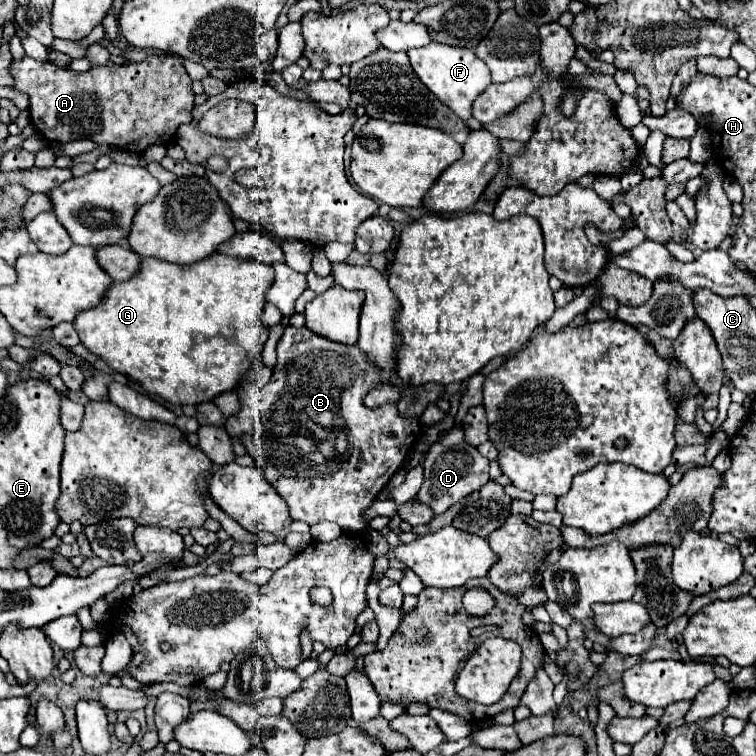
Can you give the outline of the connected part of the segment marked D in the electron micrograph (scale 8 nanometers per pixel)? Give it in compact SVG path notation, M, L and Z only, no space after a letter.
M461 426L449 430L441 442L435 442L429 448L429 454L423 464L427 464L427 472L425 472L425 482L417 492L417 500L421 504L427 504L433 510L433 514L443 514L457 500L465 498L467 494L489 482L489 460L481 456L477 448L467 446L467 442L463 440Z

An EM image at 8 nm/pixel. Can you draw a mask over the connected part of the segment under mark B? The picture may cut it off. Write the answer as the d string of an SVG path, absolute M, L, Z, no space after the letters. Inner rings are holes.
M287 326L277 344L277 366L269 384L261 390L257 390L255 384L237 388L241 410L227 418L225 430L241 438L247 454L251 454L279 496L287 500L293 520L303 520L307 524L331 520L343 530L353 532L369 528L363 520L363 512L377 500L377 494L391 476L407 464L421 432L419 418L401 416L397 402L387 402L379 408L367 408L363 404L367 392L379 386L379 380L379 368L367 360L357 344L347 346L331 342L309 328ZM283 366L289 366L289 372L283 374Z

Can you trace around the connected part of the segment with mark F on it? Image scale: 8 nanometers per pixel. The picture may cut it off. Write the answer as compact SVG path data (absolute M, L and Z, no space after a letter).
M429 42L427 46L413 48L407 54L419 80L457 116L461 116L463 120L469 120L473 100L491 84L487 64L483 64L483 60L479 60L475 52L469 48L453 48L439 42Z

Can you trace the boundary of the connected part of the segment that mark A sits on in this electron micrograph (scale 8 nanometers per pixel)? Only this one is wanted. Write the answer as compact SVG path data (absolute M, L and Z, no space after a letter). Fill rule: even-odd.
M29 56L13 60L9 72L15 80L13 90L29 96L29 112L37 132L49 142L71 142L71 140L91 140L95 144L109 144L123 148L133 154L141 154L151 144L169 144L181 124L193 120L193 100L191 78L185 72L179 56L149 56L143 62L123 64L123 66L93 66L87 72L75 72L69 68L59 68L51 62L39 62ZM117 92L127 92L129 100L119 106L113 96Z

